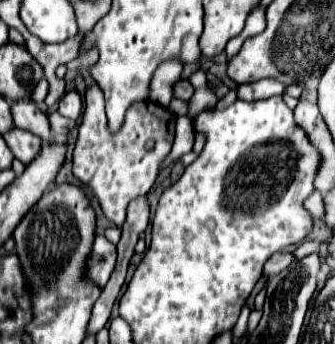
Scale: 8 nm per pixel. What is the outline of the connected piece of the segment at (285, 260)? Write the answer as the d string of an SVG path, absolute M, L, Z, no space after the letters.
M277 251L275 255L271 255L271 259L267 259L267 263L265 263L265 267L263 267L263 275L275 277L275 275L281 273L285 267L289 267L289 263L293 263L293 255L291 255L291 253Z

